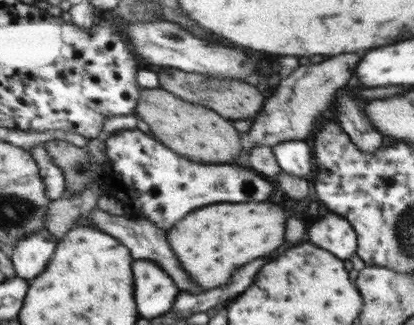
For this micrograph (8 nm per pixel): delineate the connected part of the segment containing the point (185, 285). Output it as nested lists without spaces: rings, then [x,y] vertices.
[[[97,208],[90,216],[90,219],[103,232],[117,237],[124,245],[127,245],[131,252],[133,252],[132,255],[135,260],[145,258],[147,258],[147,260],[155,260],[155,262],[159,262],[159,264],[173,276],[173,280],[177,280],[177,284],[179,284],[181,290],[189,290],[189,292],[195,292],[195,290],[197,290],[197,284],[195,284],[193,278],[187,274],[187,270],[185,270],[183,264],[179,262],[179,258],[177,258],[177,254],[173,252],[173,248],[169,250],[169,242],[167,242],[167,236],[165,236],[166,231],[156,226],[156,224],[148,218],[133,219],[130,216],[118,217]]]

